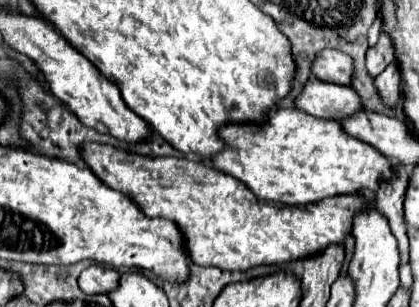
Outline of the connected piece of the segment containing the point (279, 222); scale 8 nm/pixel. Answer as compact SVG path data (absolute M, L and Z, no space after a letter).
M95 143L83 147L83 159L105 185L127 195L145 215L175 221L185 233L191 261L205 267L247 271L259 265L281 265L319 255L333 243L343 245L355 215L367 209L363 195L339 195L300 206L267 203L255 197L239 179L189 159L149 159Z

